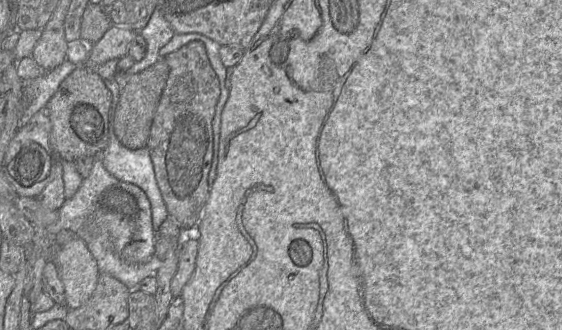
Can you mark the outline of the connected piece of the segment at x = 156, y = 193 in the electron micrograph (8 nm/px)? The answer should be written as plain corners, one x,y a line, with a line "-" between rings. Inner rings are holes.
114,79
104,81
106,83
107,88
112,93
112,103
111,108
109,109
108,145
106,149
101,153
100,157
102,158
103,165
106,168
106,170
110,174
112,174
118,181
133,183
145,192
151,206
153,227
155,231
157,231
160,225
168,217
169,213
167,211
167,207
164,203
159,186
155,178
154,166
150,156
150,152
147,147
136,150
128,149
125,146
123,146
116,137
114,129
114,120
117,105
119,103
118,84

